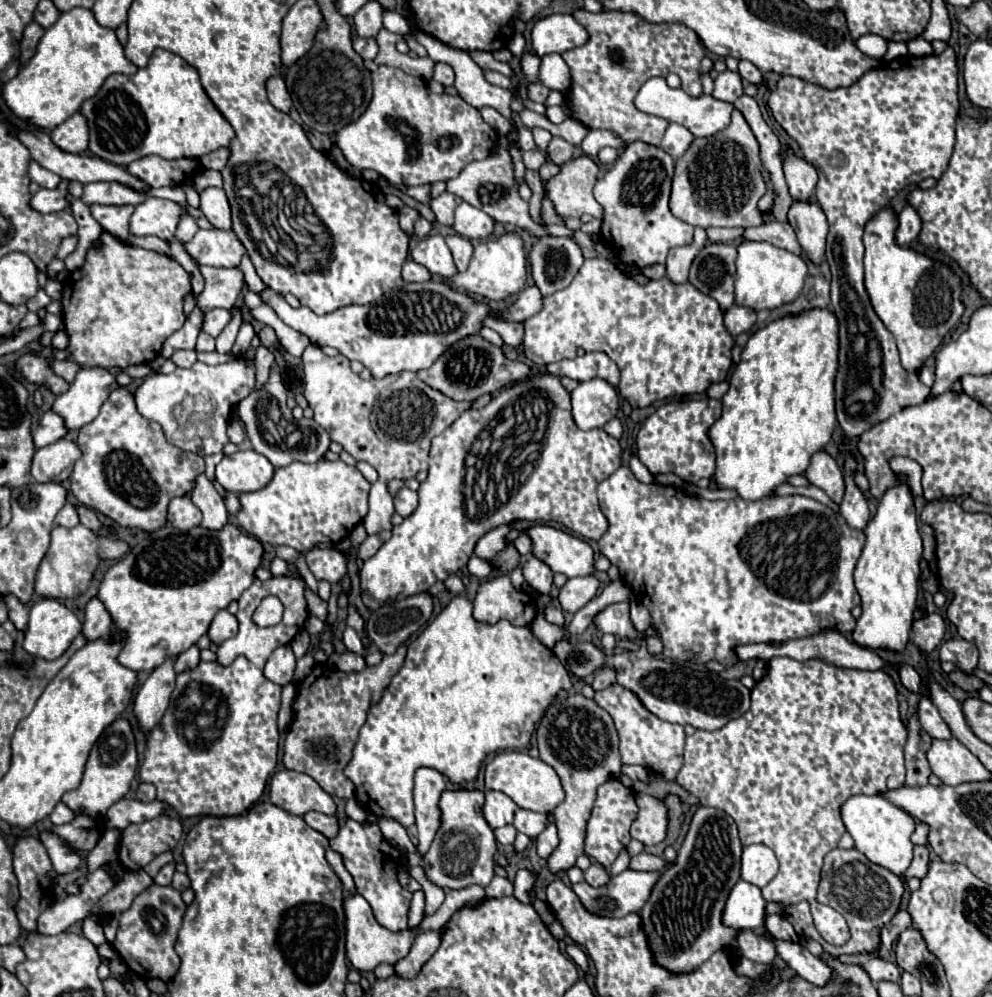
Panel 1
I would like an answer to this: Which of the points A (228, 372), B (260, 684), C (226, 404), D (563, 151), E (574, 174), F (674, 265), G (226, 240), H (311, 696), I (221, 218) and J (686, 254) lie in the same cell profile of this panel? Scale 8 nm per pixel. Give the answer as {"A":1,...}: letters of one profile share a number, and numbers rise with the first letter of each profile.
{"A":1,"B":2,"C":1,"D":3,"E":4,"F":5,"G":6,"H":7,"I":8,"J":5}

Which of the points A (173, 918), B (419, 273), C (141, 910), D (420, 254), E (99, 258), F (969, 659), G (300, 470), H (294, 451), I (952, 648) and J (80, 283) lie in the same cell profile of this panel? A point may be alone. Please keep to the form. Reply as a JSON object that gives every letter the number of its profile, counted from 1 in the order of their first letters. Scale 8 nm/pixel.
{"A":1,"B":2,"C":1,"D":3,"E":4,"F":5,"G":6,"H":7,"I":5,"J":4}

